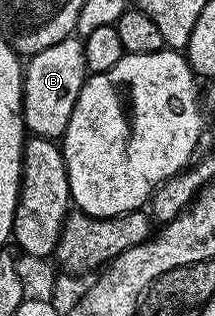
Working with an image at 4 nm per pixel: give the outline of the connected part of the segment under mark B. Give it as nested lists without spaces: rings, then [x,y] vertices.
[[[76,35],[64,37],[55,43],[55,47],[32,54],[24,62],[23,72],[23,119],[26,130],[34,137],[61,139],[87,78],[84,40]]]

